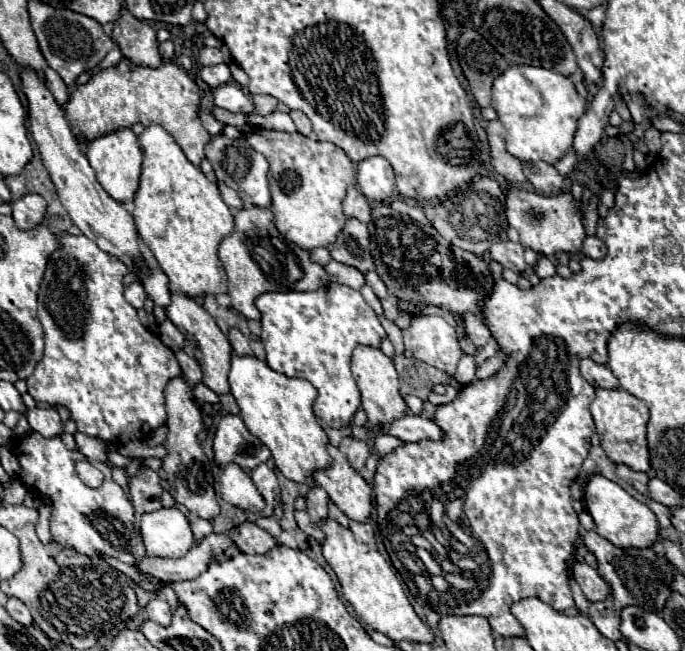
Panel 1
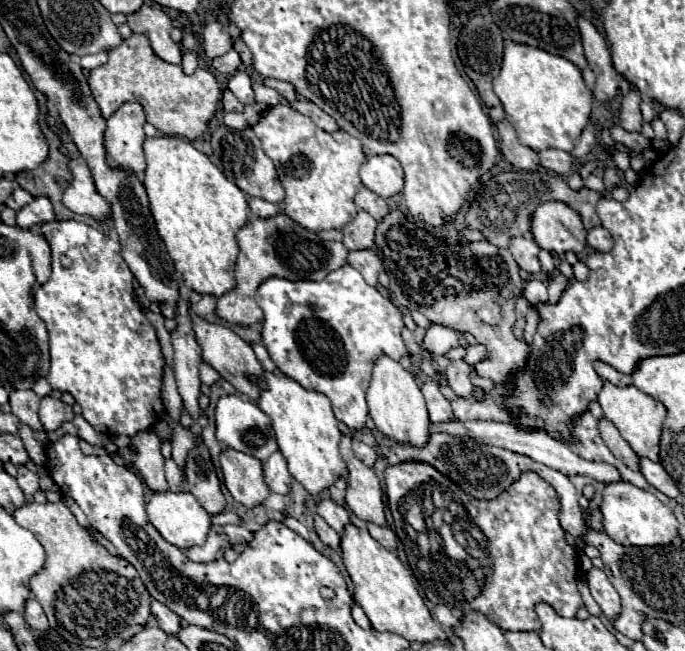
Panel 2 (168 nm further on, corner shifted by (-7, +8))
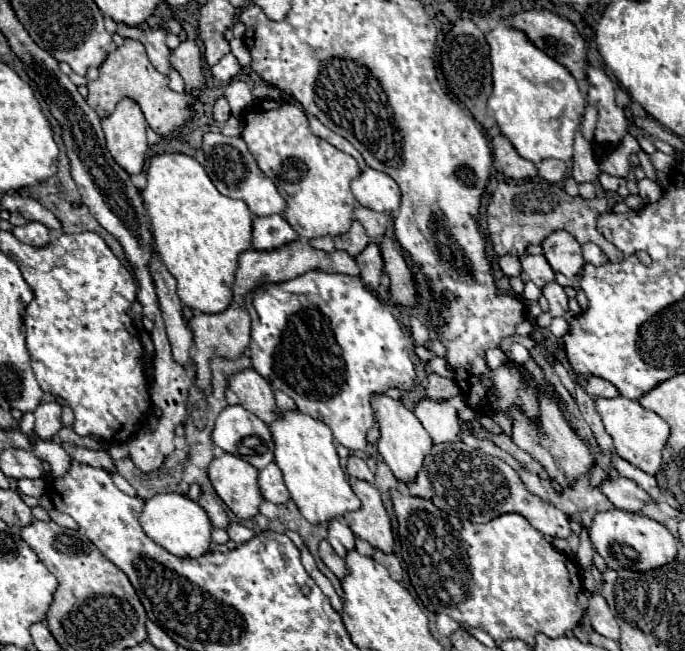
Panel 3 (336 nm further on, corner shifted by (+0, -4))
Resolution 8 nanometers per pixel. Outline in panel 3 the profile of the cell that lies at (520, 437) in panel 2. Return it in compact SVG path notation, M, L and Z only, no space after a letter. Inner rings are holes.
M611 478L607 482L601 484L603 494L607 494L607 498L623 510L631 510L631 512L641 512L641 508L649 502L657 502L653 500L643 488L639 488L635 482L627 480L627 478Z

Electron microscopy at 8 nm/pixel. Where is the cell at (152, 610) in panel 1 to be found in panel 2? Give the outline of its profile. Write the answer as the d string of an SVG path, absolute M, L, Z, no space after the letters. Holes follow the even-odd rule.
M158 600L152 602L152 616L156 618L158 626L160 626L164 632L176 634L176 632L180 630L180 618L178 618L166 604L162 604L162 602L158 602Z

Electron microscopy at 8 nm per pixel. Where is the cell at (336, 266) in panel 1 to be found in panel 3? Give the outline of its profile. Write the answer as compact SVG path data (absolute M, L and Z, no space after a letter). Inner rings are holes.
M371 242L361 254L357 254L357 264L361 268L361 280L363 284L373 290L379 286L383 276L383 258L381 258L381 246L379 242Z

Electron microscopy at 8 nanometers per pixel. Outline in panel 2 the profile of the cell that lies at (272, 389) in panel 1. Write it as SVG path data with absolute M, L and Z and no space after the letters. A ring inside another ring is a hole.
M262 372L262 376L252 376L252 380L266 384L264 390L260 390L256 404L272 420L280 452L288 462L290 474L314 496L324 488L330 488L334 480L346 472L346 464L338 452L342 434L338 430L338 420L332 414L330 400L322 392L306 390L282 372Z

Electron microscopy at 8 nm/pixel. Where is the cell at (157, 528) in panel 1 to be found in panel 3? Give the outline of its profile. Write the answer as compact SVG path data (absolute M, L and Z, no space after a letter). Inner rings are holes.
M175 492L157 494L145 502L141 512L141 528L143 532L159 546L163 546L173 556L189 556L199 558L211 550L211 522L207 512L193 502L191 498Z

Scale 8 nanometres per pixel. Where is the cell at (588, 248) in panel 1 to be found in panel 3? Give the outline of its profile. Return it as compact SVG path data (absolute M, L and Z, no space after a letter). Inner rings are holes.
M591 242L583 246L583 258L585 258L585 262L595 264L595 266L599 266L599 264L605 264L605 262L607 262L607 256L601 252L601 248L599 248L599 246L595 246L595 244L591 244Z

